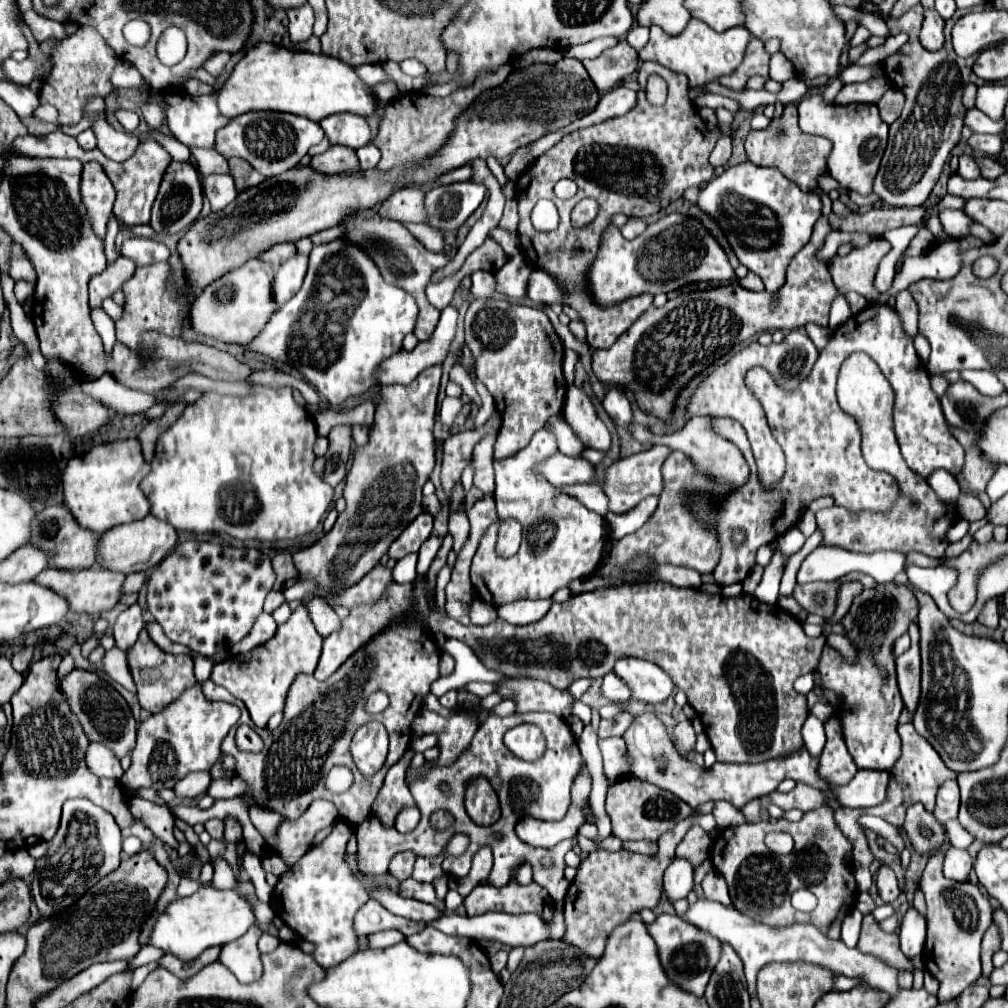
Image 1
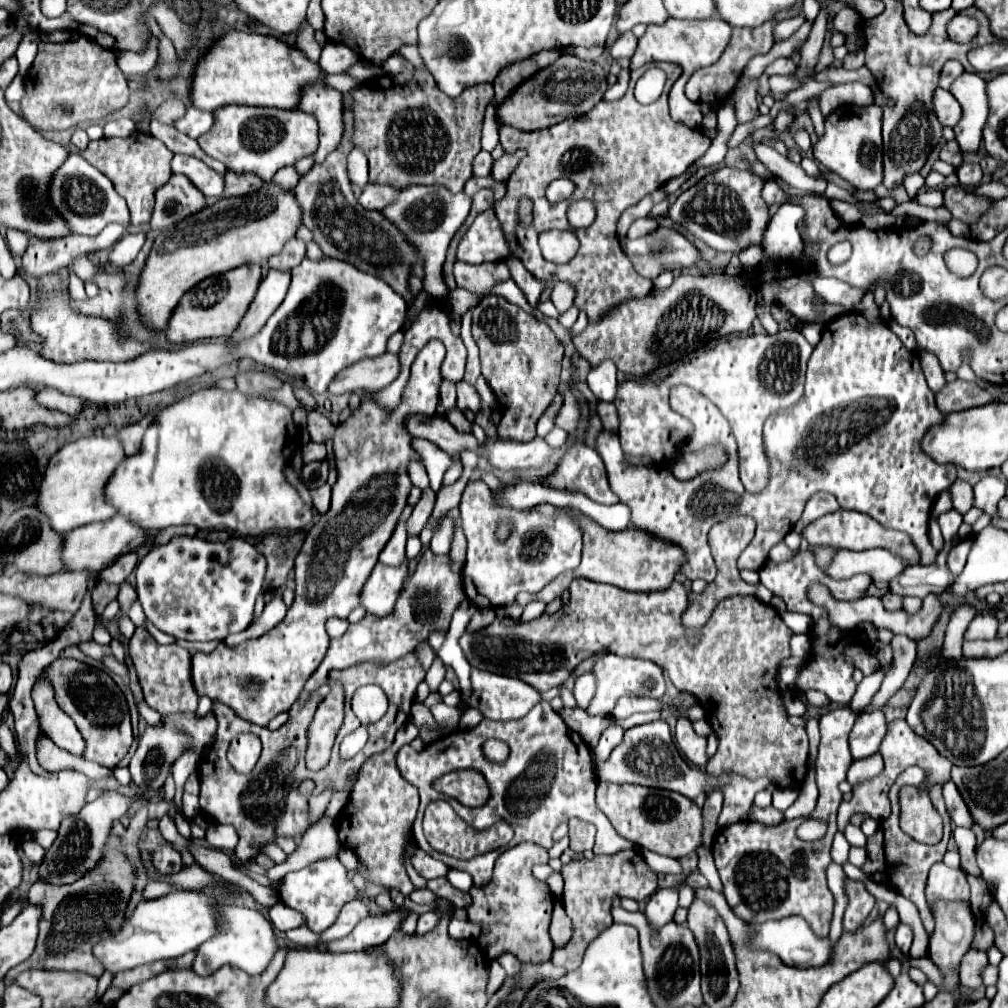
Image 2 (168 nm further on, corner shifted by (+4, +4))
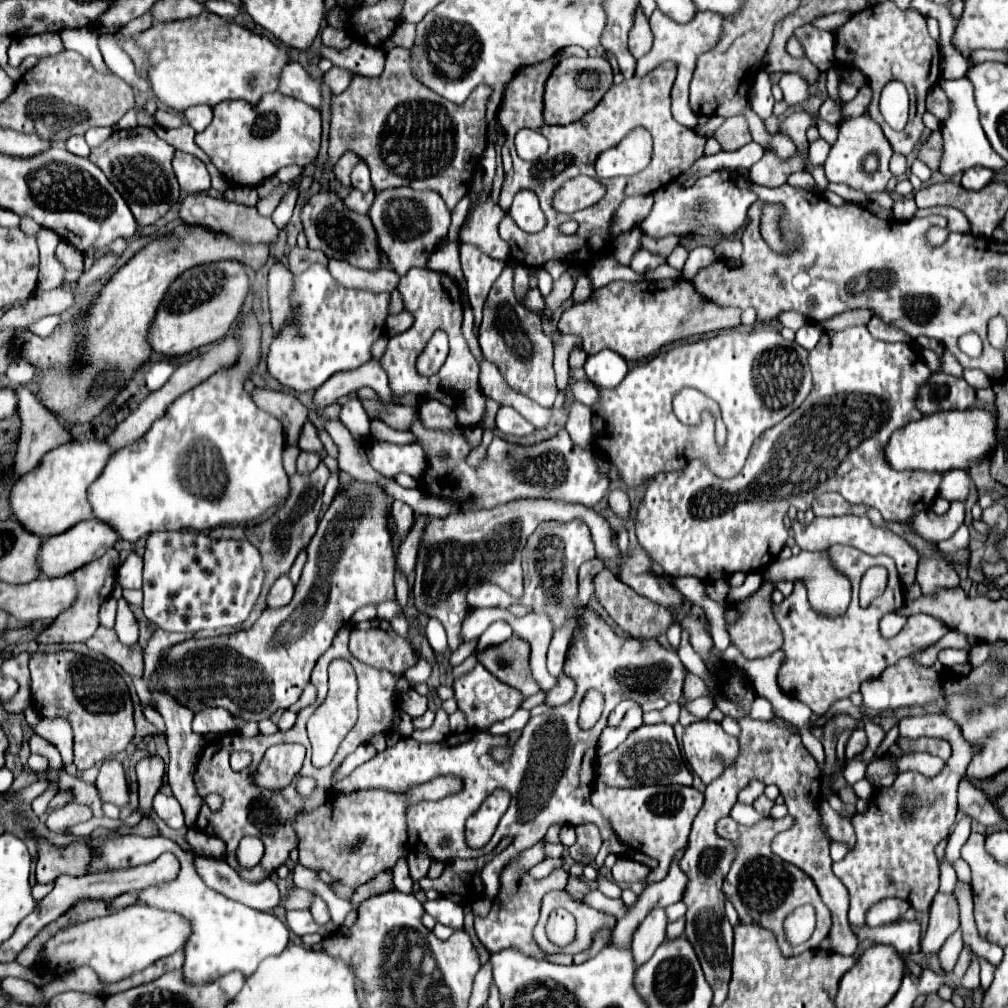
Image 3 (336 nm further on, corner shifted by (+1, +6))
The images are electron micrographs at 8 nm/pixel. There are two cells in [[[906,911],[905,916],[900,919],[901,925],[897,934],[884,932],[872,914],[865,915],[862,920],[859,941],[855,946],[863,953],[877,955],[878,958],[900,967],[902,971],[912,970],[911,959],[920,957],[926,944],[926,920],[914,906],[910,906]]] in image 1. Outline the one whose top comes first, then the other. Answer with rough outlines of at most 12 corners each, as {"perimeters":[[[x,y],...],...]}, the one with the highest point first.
{"perimeters":[[[914,906],[900,919],[901,953],[920,957],[926,920]],[[872,914],[863,917],[863,953],[912,970],[901,953],[898,933],[884,932]]]}

